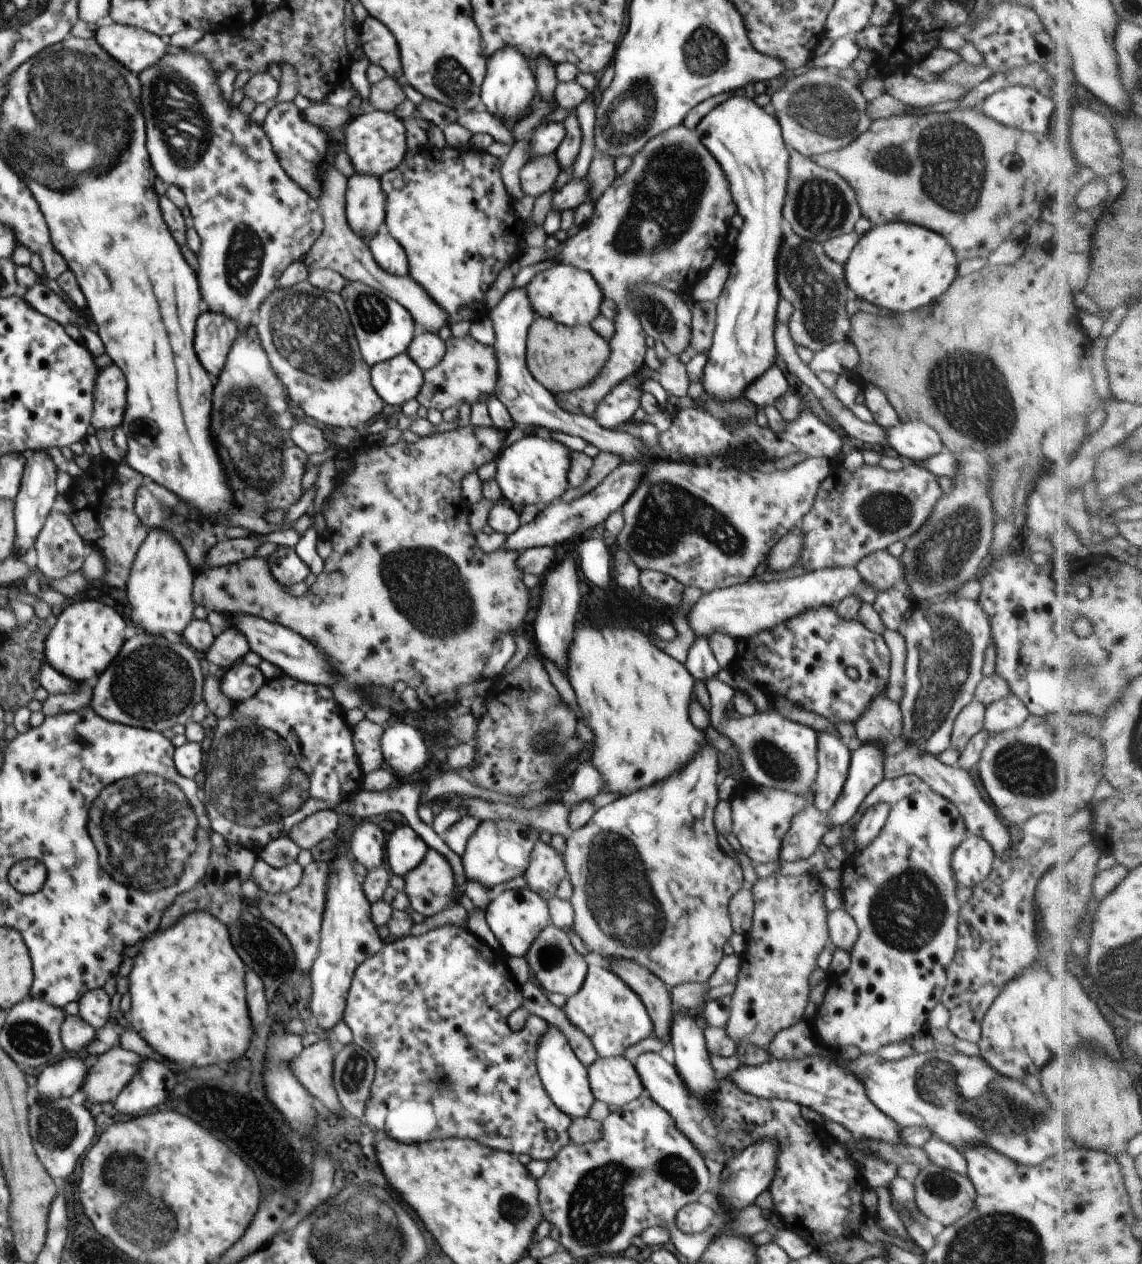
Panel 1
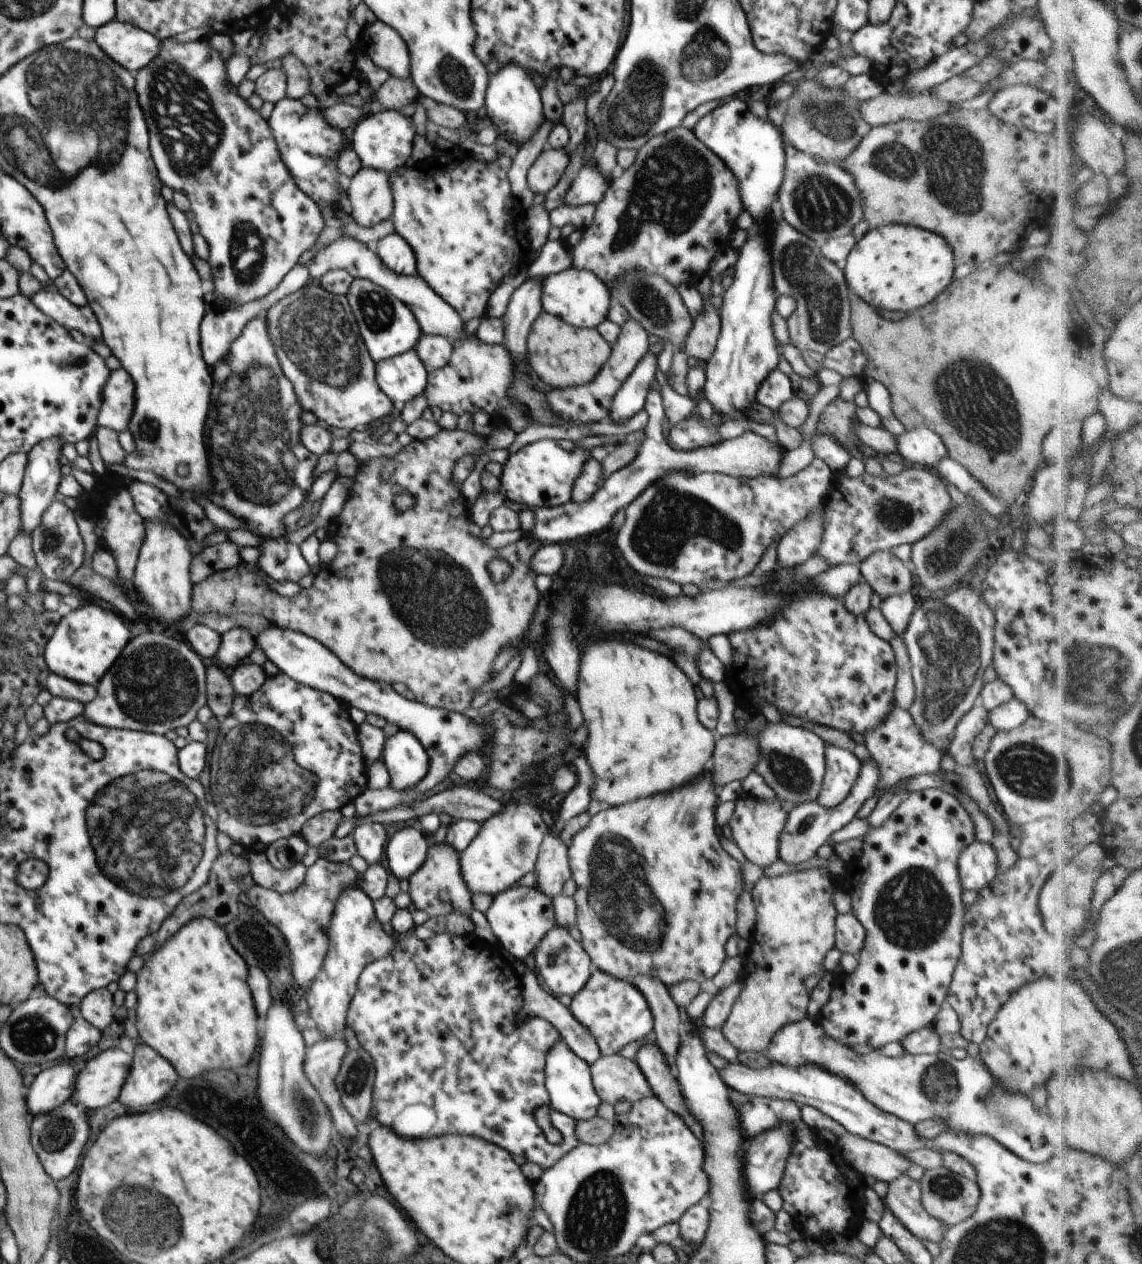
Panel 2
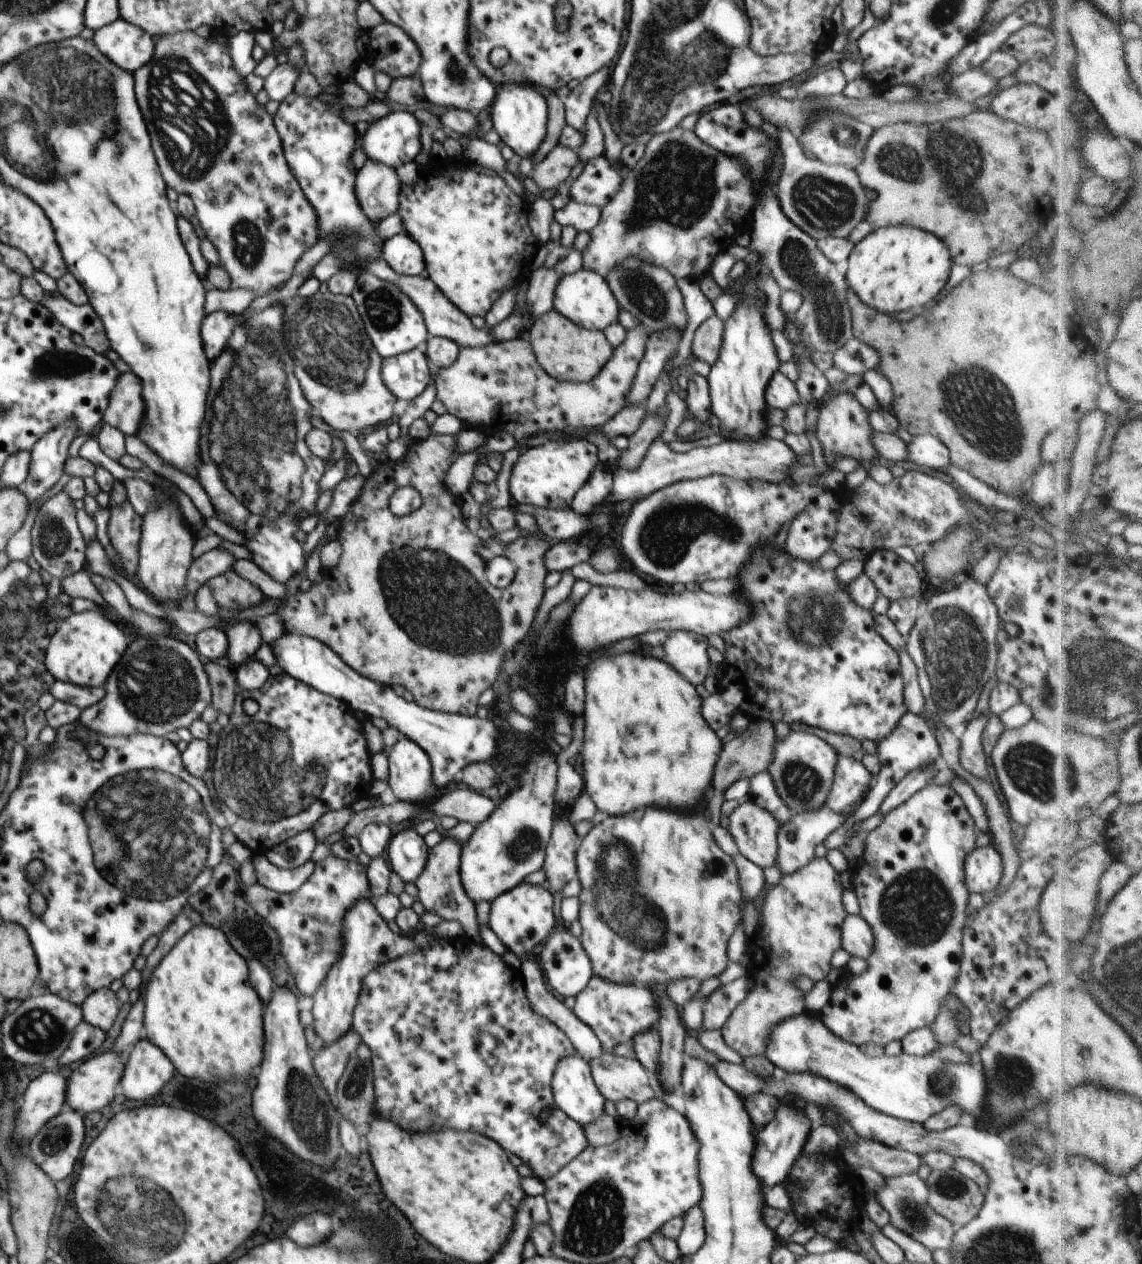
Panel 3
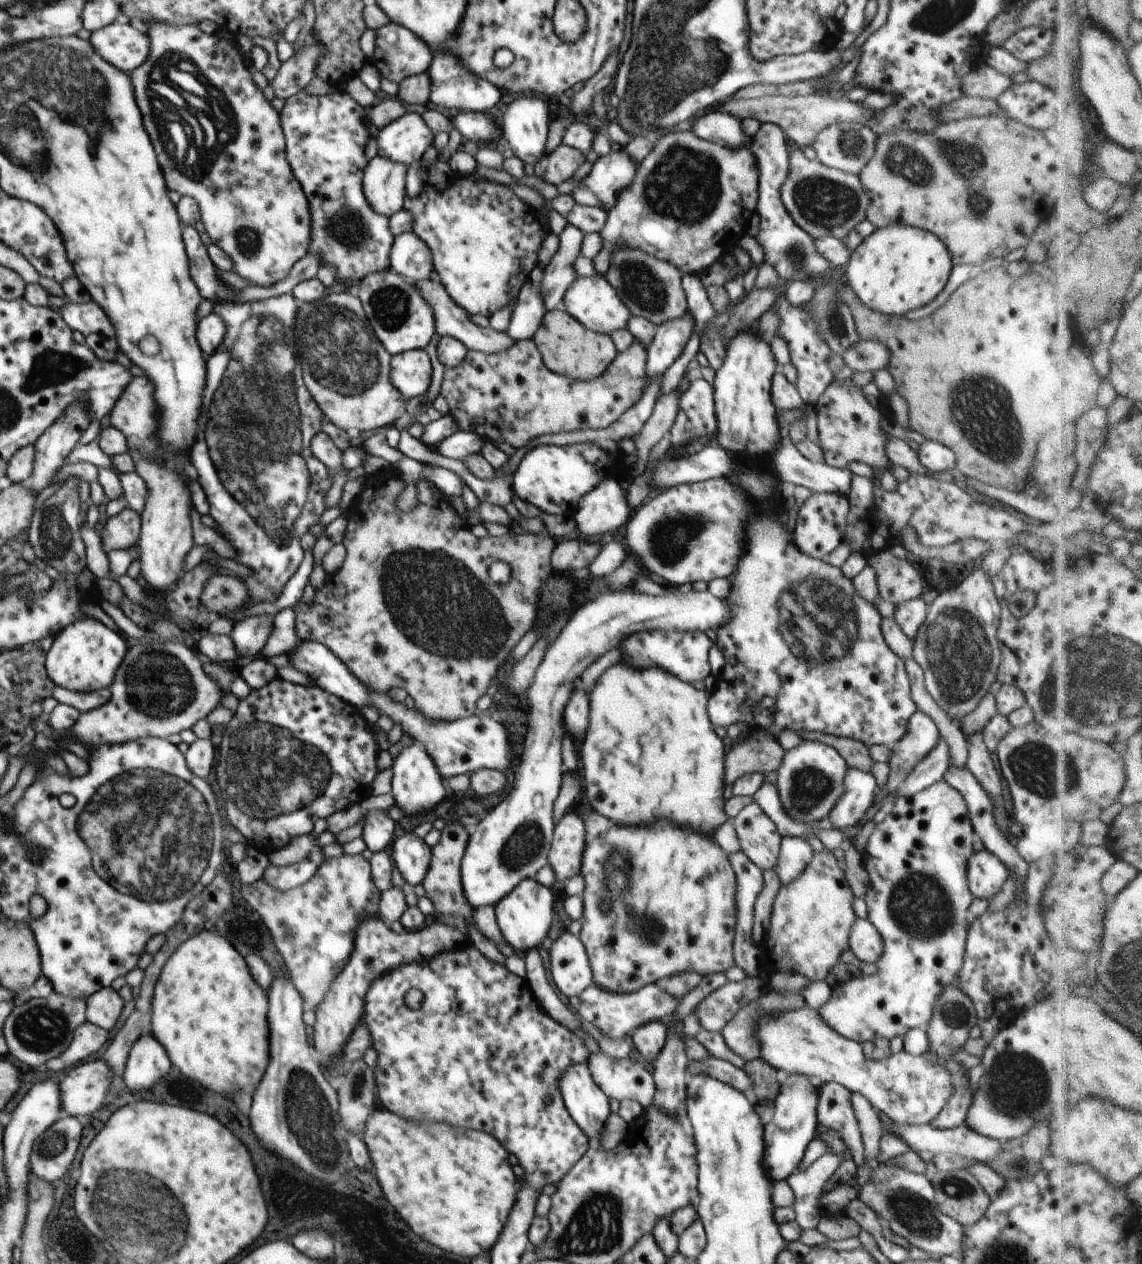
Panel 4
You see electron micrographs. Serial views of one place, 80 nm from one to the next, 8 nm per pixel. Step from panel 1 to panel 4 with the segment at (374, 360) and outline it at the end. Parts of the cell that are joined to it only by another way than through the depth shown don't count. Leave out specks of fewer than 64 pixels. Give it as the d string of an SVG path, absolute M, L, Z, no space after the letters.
M394 270L365 276L354 294L360 297L370 328L392 356L423 349L436 333L433 308L421 297L414 282L401 277Z

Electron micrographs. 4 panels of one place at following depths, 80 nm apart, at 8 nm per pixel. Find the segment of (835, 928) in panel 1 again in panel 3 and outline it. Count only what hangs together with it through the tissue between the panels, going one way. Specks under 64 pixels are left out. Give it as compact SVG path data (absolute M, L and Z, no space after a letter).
M848 915L841 926L841 948L850 956L867 958L873 953L874 933L860 915Z

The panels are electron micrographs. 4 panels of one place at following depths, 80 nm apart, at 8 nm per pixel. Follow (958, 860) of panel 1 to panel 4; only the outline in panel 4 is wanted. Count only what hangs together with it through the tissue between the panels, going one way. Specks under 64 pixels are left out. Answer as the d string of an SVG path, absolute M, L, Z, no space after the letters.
M986 849L975 851L968 859L967 881L974 897L990 900L1008 879L1004 863Z

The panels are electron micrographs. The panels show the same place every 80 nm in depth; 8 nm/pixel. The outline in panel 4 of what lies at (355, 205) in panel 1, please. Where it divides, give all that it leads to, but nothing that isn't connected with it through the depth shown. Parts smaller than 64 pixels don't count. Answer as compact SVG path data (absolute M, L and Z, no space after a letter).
M380 155L369 160L362 186L373 211L391 217L403 208L407 197L407 166Z

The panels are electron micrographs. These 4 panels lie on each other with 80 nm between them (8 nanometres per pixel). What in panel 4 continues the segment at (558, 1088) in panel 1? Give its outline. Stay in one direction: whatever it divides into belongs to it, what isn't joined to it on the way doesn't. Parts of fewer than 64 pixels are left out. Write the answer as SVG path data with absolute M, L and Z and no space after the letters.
M587 1063L569 1066L560 1079L560 1090L565 1107L568 1109L574 1122L587 1134L590 1143L596 1144L601 1137L605 1122L612 1114L609 1096L594 1082Z

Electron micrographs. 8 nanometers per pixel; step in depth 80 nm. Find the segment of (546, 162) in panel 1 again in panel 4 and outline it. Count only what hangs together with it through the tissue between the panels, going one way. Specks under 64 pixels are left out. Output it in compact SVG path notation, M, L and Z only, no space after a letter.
M562 143L548 154L548 166L546 166L543 178L546 183L558 186L572 177L574 172L589 159L582 151L570 148Z

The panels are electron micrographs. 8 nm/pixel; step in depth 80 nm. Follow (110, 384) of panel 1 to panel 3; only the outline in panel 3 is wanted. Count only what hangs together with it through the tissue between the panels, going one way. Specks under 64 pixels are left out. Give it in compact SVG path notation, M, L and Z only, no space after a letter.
M134 374L119 375L111 392L103 420L122 431L126 436L136 436L143 422L145 406L142 402L142 382Z

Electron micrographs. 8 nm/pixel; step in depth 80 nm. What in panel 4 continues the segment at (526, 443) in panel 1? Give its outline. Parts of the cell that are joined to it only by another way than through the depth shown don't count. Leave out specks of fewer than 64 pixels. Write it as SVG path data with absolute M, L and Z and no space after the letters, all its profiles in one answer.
M594 443L571 445L538 445L522 458L517 470L510 478L514 496L537 506L549 515L566 519L574 518L580 499L604 478L605 469L611 472L618 459L610 459L608 453Z

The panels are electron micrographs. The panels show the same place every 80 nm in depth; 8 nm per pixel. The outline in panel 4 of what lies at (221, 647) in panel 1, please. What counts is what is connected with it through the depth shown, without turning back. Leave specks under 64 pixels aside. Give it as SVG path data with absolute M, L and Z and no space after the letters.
M269 614L244 617L234 624L229 634L234 641L239 658L262 652L273 628L274 616Z

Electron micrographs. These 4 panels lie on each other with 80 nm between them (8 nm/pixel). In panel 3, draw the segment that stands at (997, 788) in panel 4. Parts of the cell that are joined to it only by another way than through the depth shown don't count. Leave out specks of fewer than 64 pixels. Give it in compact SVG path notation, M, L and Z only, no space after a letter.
M988 713L973 717L967 724L961 742L960 762L971 775L991 784L990 772L986 763L986 753L983 749L982 735L988 720Z

